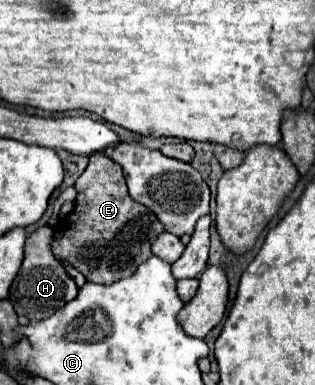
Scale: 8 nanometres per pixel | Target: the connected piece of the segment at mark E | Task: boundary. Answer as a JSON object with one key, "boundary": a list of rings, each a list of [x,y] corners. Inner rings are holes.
{"boundary":[[[104,154],[90,156],[88,168],[74,186],[78,190],[74,210],[54,228],[54,256],[78,268],[88,282],[112,284],[130,276],[152,256],[150,246],[164,232],[162,222],[146,206],[130,198],[122,168]]]}

